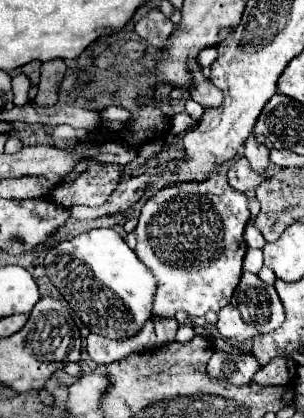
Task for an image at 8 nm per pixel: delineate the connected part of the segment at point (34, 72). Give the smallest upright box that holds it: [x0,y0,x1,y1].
[21,60,41,102]

